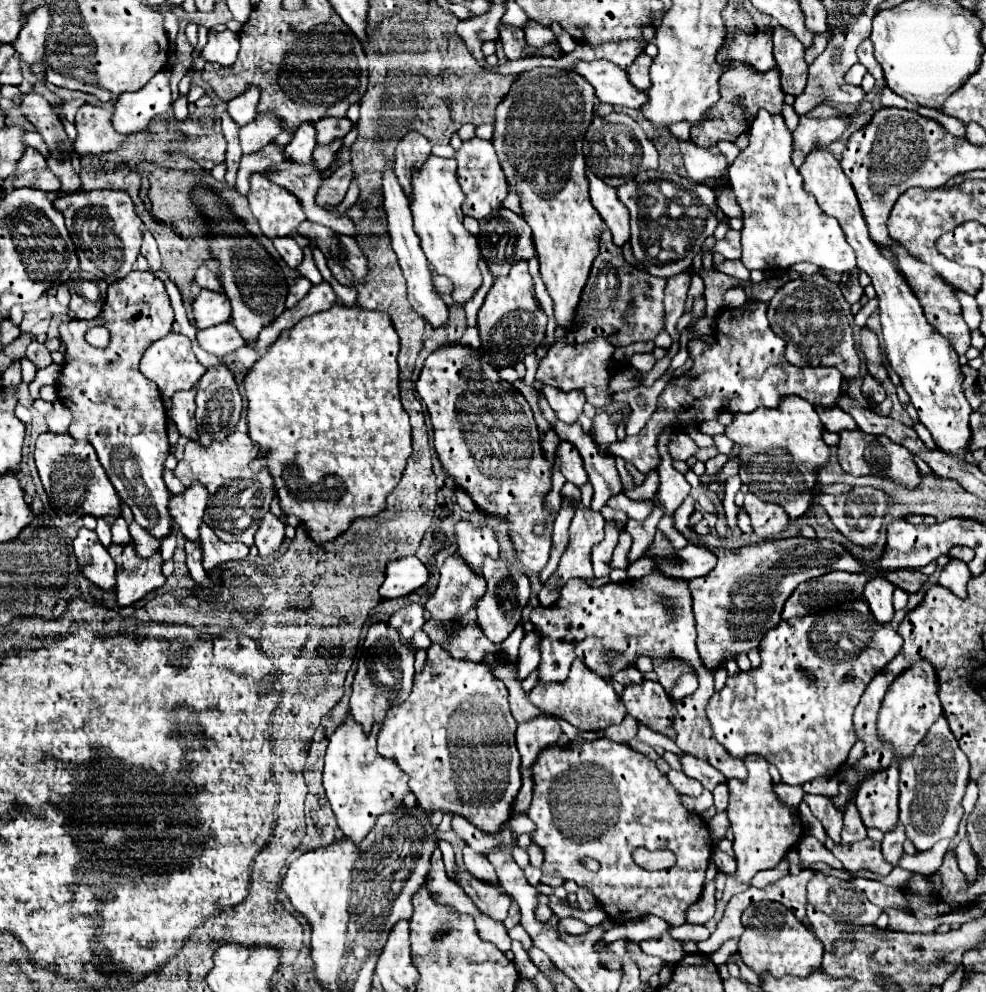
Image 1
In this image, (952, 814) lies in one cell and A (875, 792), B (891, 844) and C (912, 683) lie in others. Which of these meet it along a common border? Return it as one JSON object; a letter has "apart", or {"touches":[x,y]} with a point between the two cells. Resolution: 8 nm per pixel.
{"A":{"touches":[898,791]},"B":{"touches":[904,828]},"C":{"touches":[920,741]}}

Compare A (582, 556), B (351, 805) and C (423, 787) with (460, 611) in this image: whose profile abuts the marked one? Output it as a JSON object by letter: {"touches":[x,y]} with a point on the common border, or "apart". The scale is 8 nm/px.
{"A":"apart","B":"apart","C":{"touches":[453,655]}}

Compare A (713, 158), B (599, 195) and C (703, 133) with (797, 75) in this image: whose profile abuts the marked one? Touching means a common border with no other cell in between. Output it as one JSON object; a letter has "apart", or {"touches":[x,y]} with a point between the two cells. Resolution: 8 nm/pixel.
{"A":"apart","B":"apart","C":{"touches":[779,80]}}

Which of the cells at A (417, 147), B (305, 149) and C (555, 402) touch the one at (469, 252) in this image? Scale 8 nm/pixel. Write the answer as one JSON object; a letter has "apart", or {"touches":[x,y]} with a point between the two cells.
{"A":{"touches":[411,170]},"B":"apart","C":"apart"}

